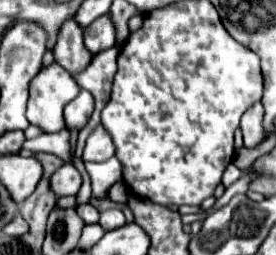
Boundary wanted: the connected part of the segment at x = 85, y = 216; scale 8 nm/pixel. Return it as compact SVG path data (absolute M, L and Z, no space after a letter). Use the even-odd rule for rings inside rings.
M88 203L88 205L80 205L76 211L78 211L78 215L80 215L80 219L82 219L84 223L98 223L98 219L100 219L98 209L92 207L90 203Z

